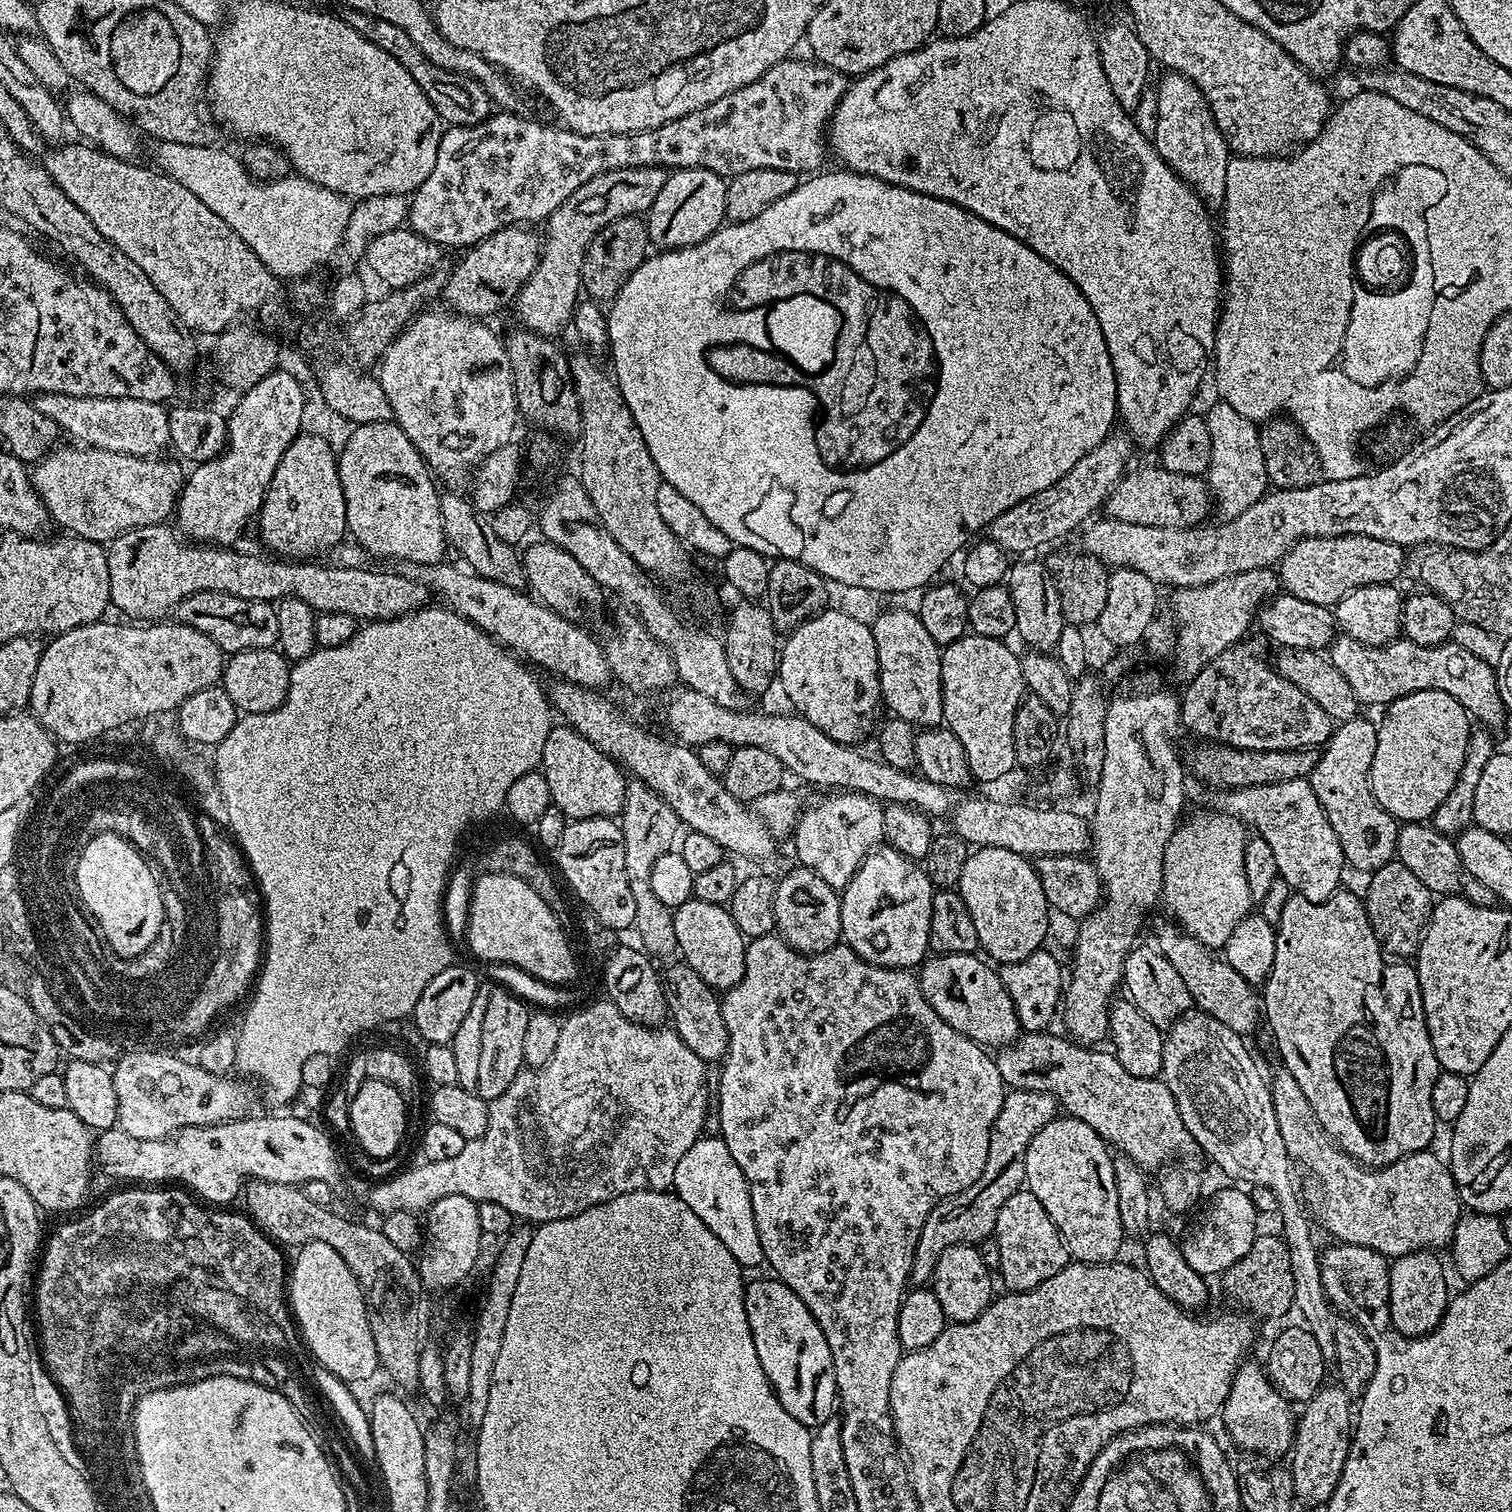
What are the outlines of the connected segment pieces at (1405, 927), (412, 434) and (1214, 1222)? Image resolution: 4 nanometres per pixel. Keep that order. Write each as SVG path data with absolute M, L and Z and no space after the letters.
M1393 862L1382 866L1371 873L1366 895L1366 907L1370 926L1374 926L1374 934L1378 938L1381 948L1392 958L1412 958L1419 950L1424 940L1424 933L1428 931L1428 921L1432 918L1434 894L1406 866Z
M434 310L425 311L423 314L419 315L411 324L408 325L407 328L404 329L399 336L393 341L391 345L389 345L387 351L385 351L382 359L379 361L378 369L380 368L380 372L378 371L378 379L380 381L380 385L382 386L382 390L386 390L386 398L390 398L390 406L392 407L392 420L396 425L404 431L406 434L406 438L410 438L410 442L418 451L420 451L420 457L424 460L425 464L428 465L429 469L433 473L439 474L441 472L442 475L448 476L451 472L464 472L467 468L475 469L477 466L484 463L485 458L490 454L494 454L498 449L504 448L507 444L513 443L514 437L512 435L516 432L516 420L518 421L518 409L516 405L515 398L515 384L512 381L512 368L510 364L510 358L508 357L508 352L505 348L505 341L501 339L500 336L496 337L494 333L491 332L490 329L487 328L487 323L481 322L479 319L470 317L470 316L461 316L459 314L449 314L447 311L444 312L432 312Z
M1228 1187L1232 1188L1222 1189L1213 1198L1208 1213L1200 1220L1200 1225L1185 1240L1182 1240L1186 1262L1190 1262L1191 1268L1205 1278L1219 1277L1236 1260L1242 1259L1258 1235L1256 1229L1258 1211L1251 1195L1243 1187Z

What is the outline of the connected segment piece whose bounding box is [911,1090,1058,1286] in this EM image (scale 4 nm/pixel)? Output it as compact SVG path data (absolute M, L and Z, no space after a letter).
M1012 1090L1002 1102L1002 1110L990 1130L990 1150L986 1154L986 1166L982 1174L969 1188L958 1196L951 1196L936 1205L936 1209L926 1218L922 1234L918 1238L916 1256L912 1259L911 1279L920 1286L927 1285L932 1279L938 1258L946 1250L959 1244L979 1246L995 1233L998 1222L998 1210L1006 1206L1010 1194L1021 1191L1026 1181L1026 1150L1034 1142L1034 1134L1042 1130L1051 1120L1057 1119L1058 1105L1054 1096L1046 1092L1021 1092Z

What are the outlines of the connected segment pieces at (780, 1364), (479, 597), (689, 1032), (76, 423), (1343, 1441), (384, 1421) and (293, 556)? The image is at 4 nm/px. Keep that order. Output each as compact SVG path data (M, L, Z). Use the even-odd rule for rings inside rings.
M779 1278L771 1279L765 1284L749 1283L744 1294L744 1309L756 1353L784 1409L799 1424L815 1430L833 1419L835 1412L832 1411L838 1408L836 1370L832 1366L830 1346L802 1298Z
M448 562L418 564L411 569L410 576L426 586L429 593L436 595L437 592L444 599L441 601L452 611L481 628L486 635L517 657L523 658L529 665L537 664L532 666L545 668L561 681L583 688L604 690L608 683L613 683L612 669L608 666L604 649L599 643L596 645L595 638L584 629L587 627L562 618L523 591L502 586L502 582L494 582L460 568L451 568Z
M676 963L668 966L673 966L673 968L663 969L662 972L664 1000L668 1003L668 1016L670 1020L673 1020L671 1023L674 1025L674 1031L680 1035L682 1042L686 1042L686 1046L690 1046L690 1050L694 1050L694 1054L698 1054L700 1060L705 1062L723 1061L728 1054L728 1031L724 1021L724 1005L721 997L718 995L717 989L711 988L705 980L698 978L698 974L689 964Z
M53 392L39 393L34 403L39 413L46 414L63 435L65 432L76 439L73 441L89 448L152 458L171 445L169 409L163 403L155 404L129 396L70 396Z
M1339 1386L1321 1387L1320 1391L1303 1405L1304 1413L1301 1411L1298 1416L1296 1439L1290 1453L1290 1471L1294 1482L1294 1494L1299 1503L1304 1503L1308 1508L1316 1508L1327 1505L1328 1500L1334 1494L1338 1482L1342 1478L1342 1470L1346 1466L1348 1451L1352 1445L1352 1433L1354 1431L1354 1404L1343 1389Z
M379 1395L370 1405L372 1421L374 1450L376 1451L375 1463L380 1466L384 1475L384 1484L387 1494L398 1494L408 1498L411 1492L416 1492L425 1487L424 1479L424 1434L422 1424L416 1421L416 1416L400 1404L396 1396Z
M301 434L286 450L272 484L260 507L260 536L277 557L292 562L320 558L340 539L345 539L348 518L346 498L340 481L338 452L325 439L315 434Z

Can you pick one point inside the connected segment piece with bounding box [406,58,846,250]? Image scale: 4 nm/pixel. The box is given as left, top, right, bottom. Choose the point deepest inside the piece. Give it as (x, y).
(509, 171)

